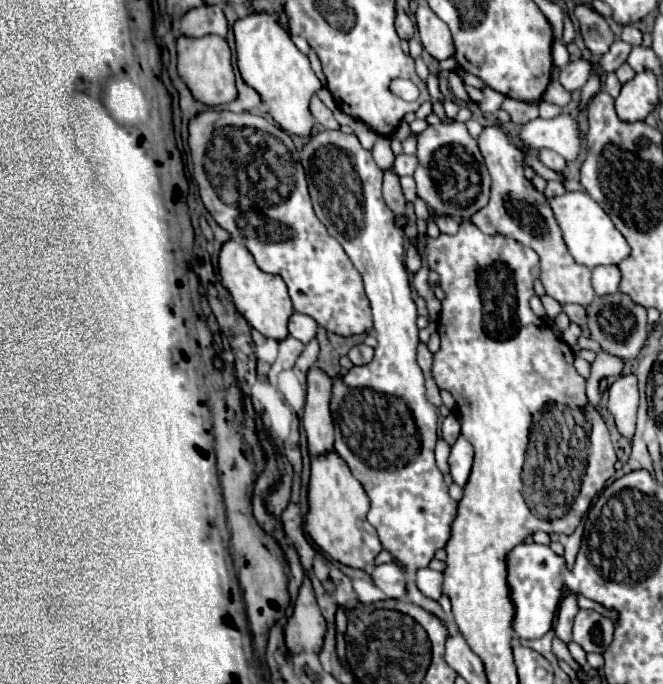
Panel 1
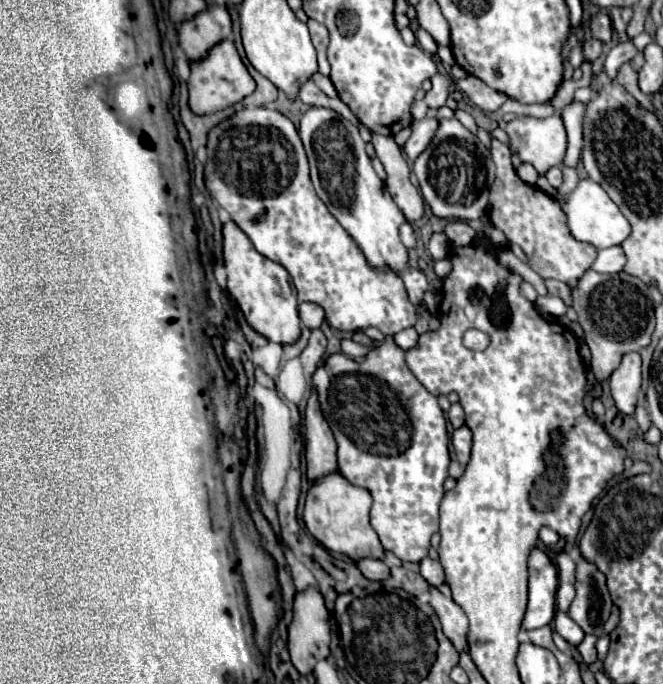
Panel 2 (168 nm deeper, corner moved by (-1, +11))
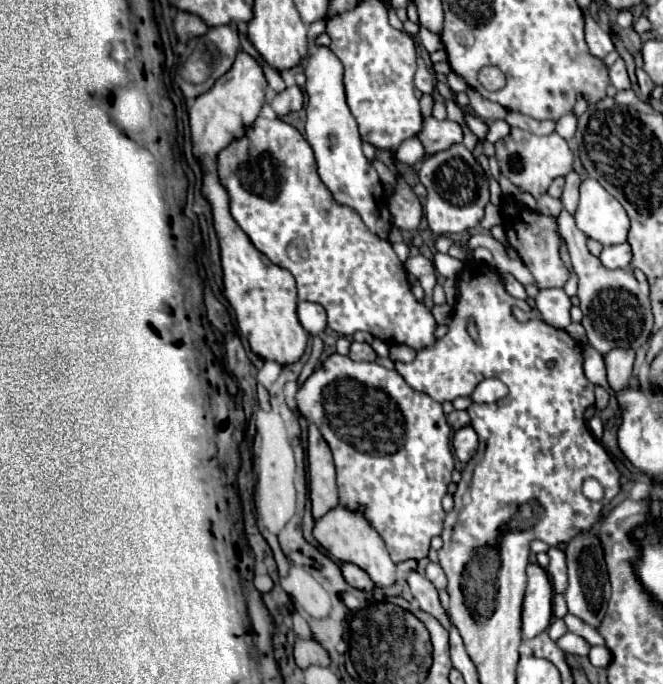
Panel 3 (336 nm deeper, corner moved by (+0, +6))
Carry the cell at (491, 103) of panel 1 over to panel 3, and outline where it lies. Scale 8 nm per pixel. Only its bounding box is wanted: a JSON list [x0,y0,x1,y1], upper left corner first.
[467,88,507,122]

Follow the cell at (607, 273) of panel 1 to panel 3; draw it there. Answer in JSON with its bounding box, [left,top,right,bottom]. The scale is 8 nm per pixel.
[601,242,633,268]

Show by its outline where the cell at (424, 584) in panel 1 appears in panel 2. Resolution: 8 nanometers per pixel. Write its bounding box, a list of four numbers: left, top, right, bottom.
[420,557,444,587]

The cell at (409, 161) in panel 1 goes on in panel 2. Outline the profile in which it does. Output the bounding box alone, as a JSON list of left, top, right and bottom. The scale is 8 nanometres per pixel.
[402,117,436,161]

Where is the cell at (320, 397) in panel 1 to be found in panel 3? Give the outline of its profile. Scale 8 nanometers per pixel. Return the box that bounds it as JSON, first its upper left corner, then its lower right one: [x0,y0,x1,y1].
[307,426,339,520]

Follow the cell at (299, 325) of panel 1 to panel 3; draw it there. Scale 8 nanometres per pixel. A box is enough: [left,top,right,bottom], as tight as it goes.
[297,302,327,336]

